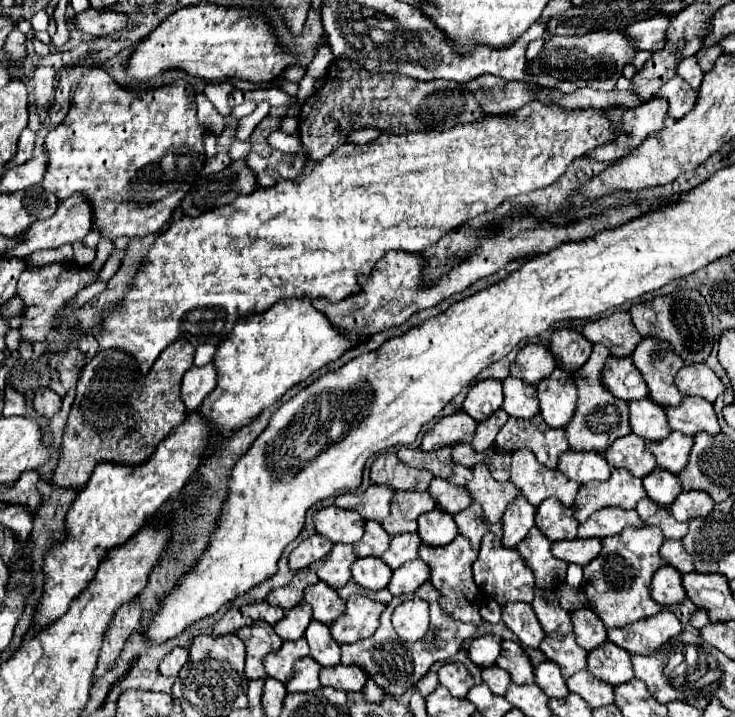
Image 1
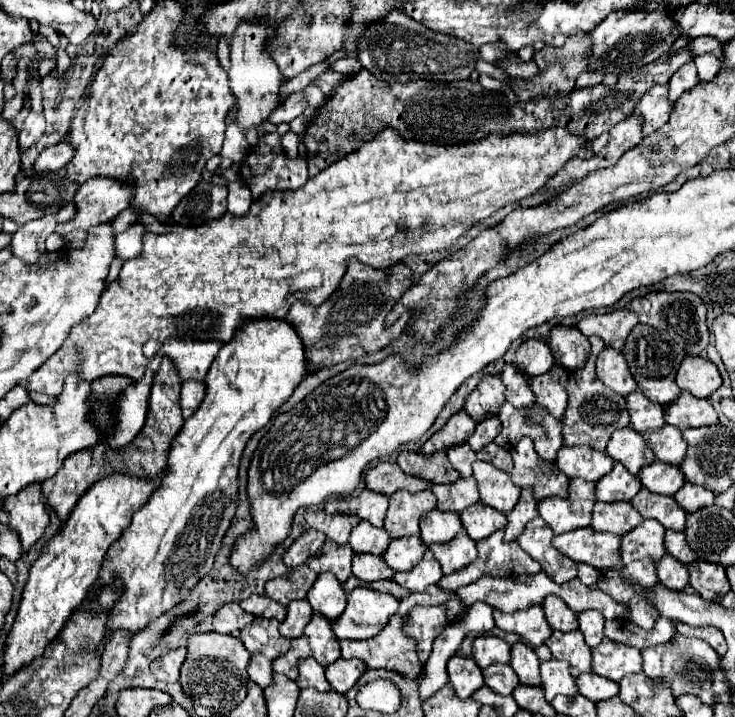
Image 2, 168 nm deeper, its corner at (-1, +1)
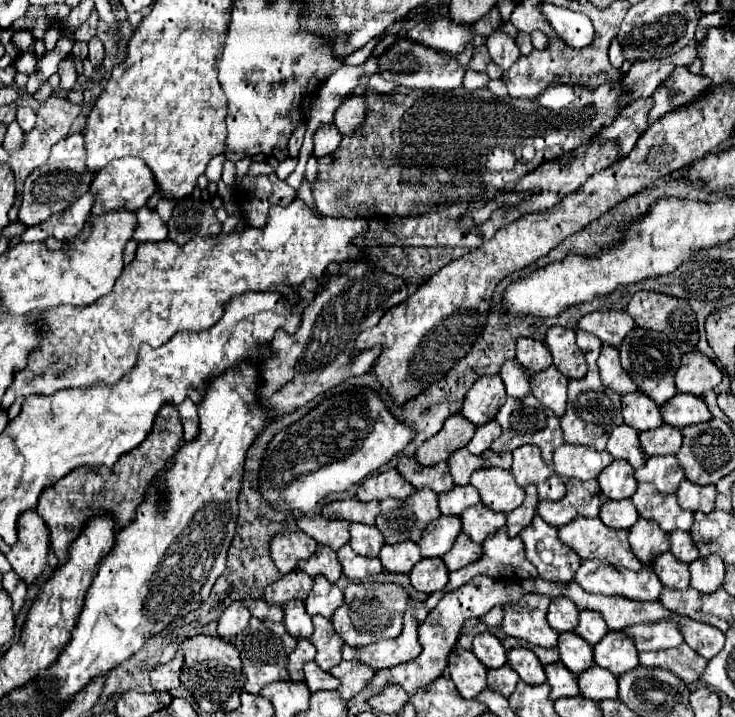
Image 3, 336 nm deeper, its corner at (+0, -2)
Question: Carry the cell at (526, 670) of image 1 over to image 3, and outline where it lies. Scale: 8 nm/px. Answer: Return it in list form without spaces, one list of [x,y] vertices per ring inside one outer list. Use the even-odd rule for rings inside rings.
[[[512,648],[508,650],[508,664],[518,672],[526,684],[544,684],[546,674],[538,656],[530,648]]]

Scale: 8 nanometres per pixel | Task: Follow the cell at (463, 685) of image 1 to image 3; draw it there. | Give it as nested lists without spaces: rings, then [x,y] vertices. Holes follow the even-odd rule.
[[[458,646],[448,658],[448,670],[462,698],[474,698],[486,688],[486,668],[472,650]]]

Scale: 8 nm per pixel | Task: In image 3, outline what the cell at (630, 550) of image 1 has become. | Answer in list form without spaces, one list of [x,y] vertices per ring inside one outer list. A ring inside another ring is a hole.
[[[638,518],[638,522],[628,530],[632,552],[640,558],[642,564],[650,566],[656,554],[670,550],[668,534],[654,522],[646,518]]]

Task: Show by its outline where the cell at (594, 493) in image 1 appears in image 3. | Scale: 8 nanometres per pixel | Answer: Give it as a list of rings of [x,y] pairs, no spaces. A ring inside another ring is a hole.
[[[614,460],[610,466],[606,466],[598,476],[602,494],[606,494],[610,500],[624,500],[630,498],[636,492],[636,478],[634,468],[624,460]]]

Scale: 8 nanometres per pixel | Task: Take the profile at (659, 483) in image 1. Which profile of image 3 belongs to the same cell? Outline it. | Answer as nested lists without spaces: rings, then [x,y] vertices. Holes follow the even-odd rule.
[[[650,456],[642,468],[636,470],[638,482],[650,482],[660,492],[676,492],[684,480],[684,470],[674,456]]]

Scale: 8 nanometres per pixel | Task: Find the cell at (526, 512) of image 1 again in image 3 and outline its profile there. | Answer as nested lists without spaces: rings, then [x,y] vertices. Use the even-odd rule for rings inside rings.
[[[528,486],[522,506],[518,506],[508,514],[508,536],[512,538],[518,536],[520,530],[524,530],[532,522],[532,518],[536,516],[536,506],[538,506],[538,492],[534,486]]]

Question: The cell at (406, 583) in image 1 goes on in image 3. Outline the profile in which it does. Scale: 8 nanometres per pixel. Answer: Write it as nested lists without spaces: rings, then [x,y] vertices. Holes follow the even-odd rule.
[[[422,558],[410,572],[410,582],[416,590],[432,594],[448,584],[448,568],[442,558]]]

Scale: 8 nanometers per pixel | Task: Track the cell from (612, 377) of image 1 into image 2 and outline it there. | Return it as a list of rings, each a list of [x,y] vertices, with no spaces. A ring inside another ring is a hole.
[[[605,347],[597,357],[597,377],[619,395],[629,395],[637,389],[637,381],[629,373],[627,361],[621,351]]]

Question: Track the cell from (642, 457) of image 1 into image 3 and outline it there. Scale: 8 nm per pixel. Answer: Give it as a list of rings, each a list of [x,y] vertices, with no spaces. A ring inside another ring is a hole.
[[[620,424],[618,428],[614,428],[610,432],[606,450],[614,458],[622,458],[622,460],[630,462],[632,468],[640,468],[646,462],[646,456],[640,448],[640,442],[638,442],[638,432],[626,424]]]

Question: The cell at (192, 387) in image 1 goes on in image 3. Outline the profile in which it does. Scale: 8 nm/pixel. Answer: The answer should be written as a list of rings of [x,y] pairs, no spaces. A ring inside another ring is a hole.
[[[186,398],[180,406],[178,406],[178,414],[180,414],[180,420],[182,420],[182,426],[184,426],[184,442],[192,442],[198,434],[198,410],[196,410],[196,404]]]

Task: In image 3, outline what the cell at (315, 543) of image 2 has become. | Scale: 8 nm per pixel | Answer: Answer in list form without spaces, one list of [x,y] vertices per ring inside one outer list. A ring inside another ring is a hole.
[[[282,532],[270,540],[270,556],[276,560],[278,572],[288,574],[300,560],[308,560],[316,544],[318,542],[304,532]]]

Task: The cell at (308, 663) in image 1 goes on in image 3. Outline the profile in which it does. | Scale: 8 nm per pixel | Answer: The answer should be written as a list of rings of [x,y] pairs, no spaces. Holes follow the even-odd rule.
[[[308,662],[304,666],[306,672],[306,684],[310,688],[310,692],[318,692],[318,690],[336,690],[340,686],[340,680],[334,678],[332,674],[324,672],[316,662]]]

